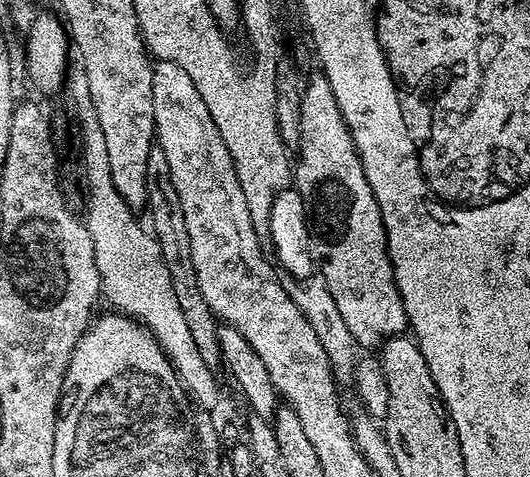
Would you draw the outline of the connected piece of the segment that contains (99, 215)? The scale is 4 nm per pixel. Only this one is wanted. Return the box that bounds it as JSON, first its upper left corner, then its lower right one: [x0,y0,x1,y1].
[66,75,220,411]

